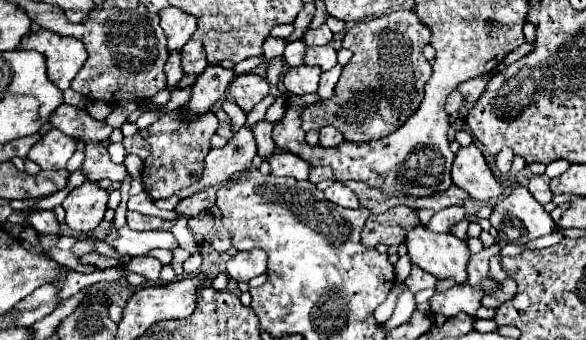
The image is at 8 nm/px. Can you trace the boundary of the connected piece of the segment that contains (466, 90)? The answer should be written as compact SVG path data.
M475 77L475 79L469 79L469 81L461 83L457 89L459 89L459 93L465 97L467 103L475 103L475 101L481 97L485 85L487 85L487 81L485 81L483 77Z

